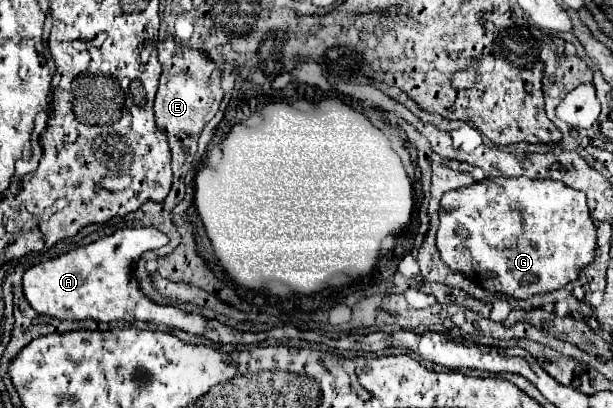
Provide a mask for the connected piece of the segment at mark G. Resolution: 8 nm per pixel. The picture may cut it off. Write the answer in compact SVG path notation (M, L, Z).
M485 178L467 188L445 192L439 208L441 226L437 230L437 248L451 270L465 274L483 288L513 298L551 292L573 282L579 272L595 258L595 224L589 216L587 198L557 180L521 178Z

